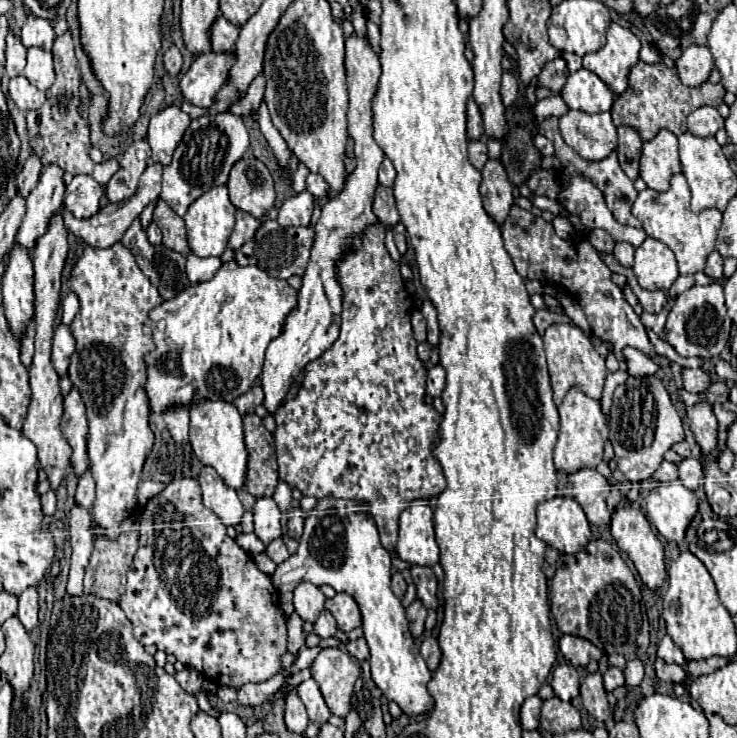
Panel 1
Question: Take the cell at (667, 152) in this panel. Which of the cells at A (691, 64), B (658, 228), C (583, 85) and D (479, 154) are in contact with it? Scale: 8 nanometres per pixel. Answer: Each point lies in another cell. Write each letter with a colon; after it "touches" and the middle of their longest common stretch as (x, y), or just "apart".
A: apart
B: touches (669, 184)
C: apart
D: apart

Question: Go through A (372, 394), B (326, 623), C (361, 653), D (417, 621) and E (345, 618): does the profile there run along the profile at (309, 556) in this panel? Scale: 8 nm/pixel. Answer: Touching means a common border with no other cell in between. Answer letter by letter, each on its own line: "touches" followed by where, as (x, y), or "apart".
A: touches (366, 512)
B: apart
C: touches (367, 647)
D: touches (408, 624)
E: touches (356, 604)

